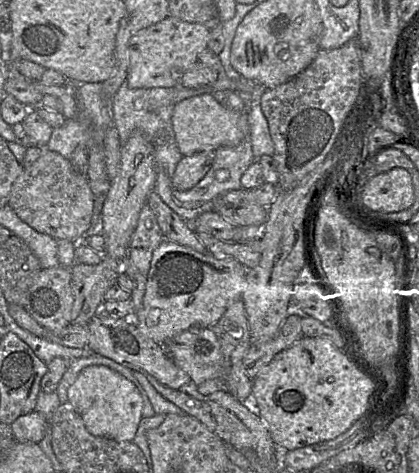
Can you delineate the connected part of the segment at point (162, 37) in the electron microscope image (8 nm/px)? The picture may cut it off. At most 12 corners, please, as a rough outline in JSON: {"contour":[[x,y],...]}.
{"contour":[[176,17],[128,46],[131,88],[179,86],[211,29]]}

